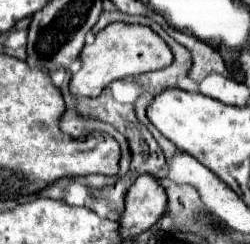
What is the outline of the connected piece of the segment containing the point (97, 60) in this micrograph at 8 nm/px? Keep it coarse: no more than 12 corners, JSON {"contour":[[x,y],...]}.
{"contour":[[112,23],[84,45],[70,79],[98,97],[116,79],[158,71],[172,51],[146,25]]}

